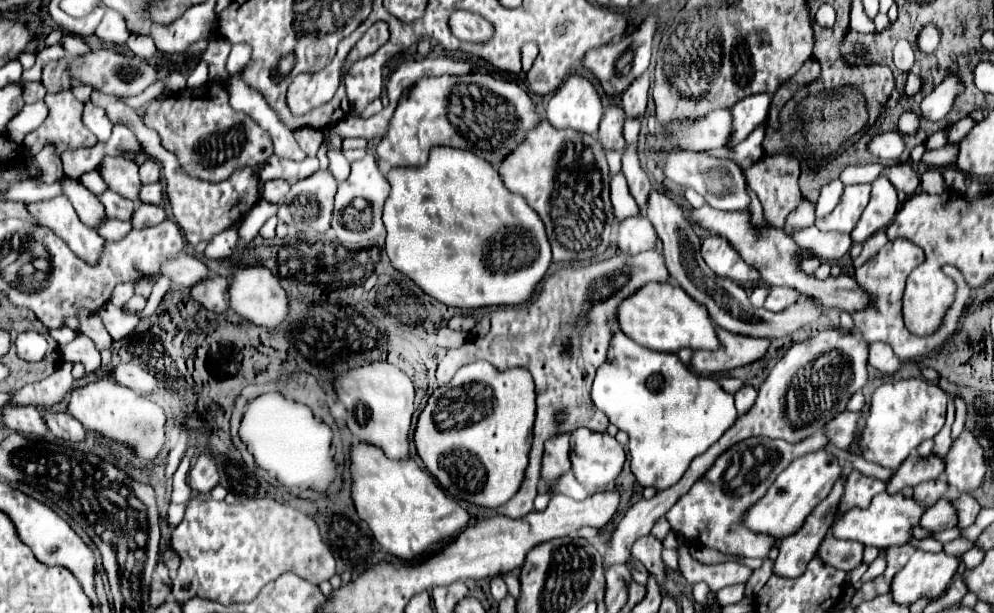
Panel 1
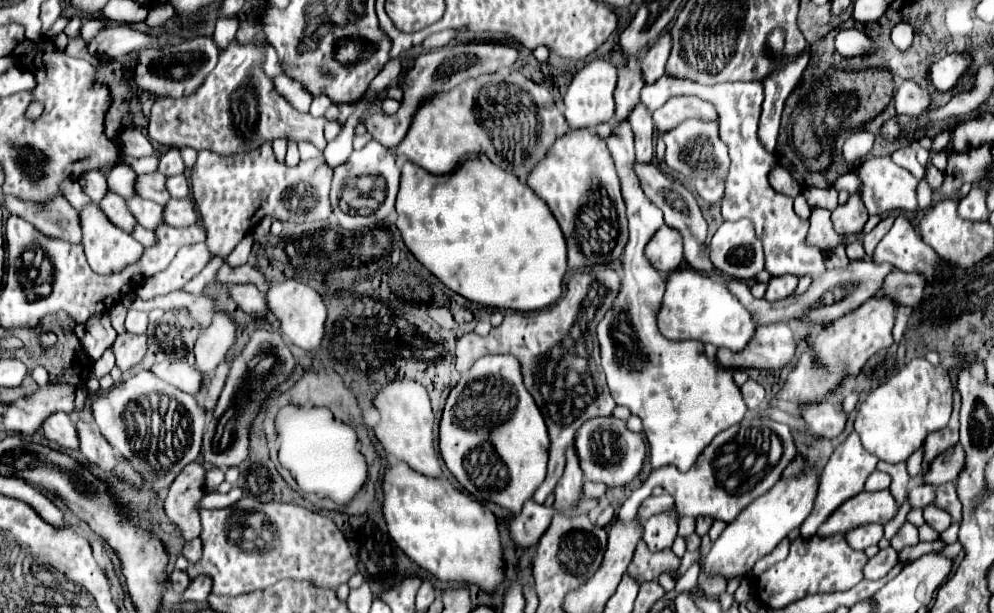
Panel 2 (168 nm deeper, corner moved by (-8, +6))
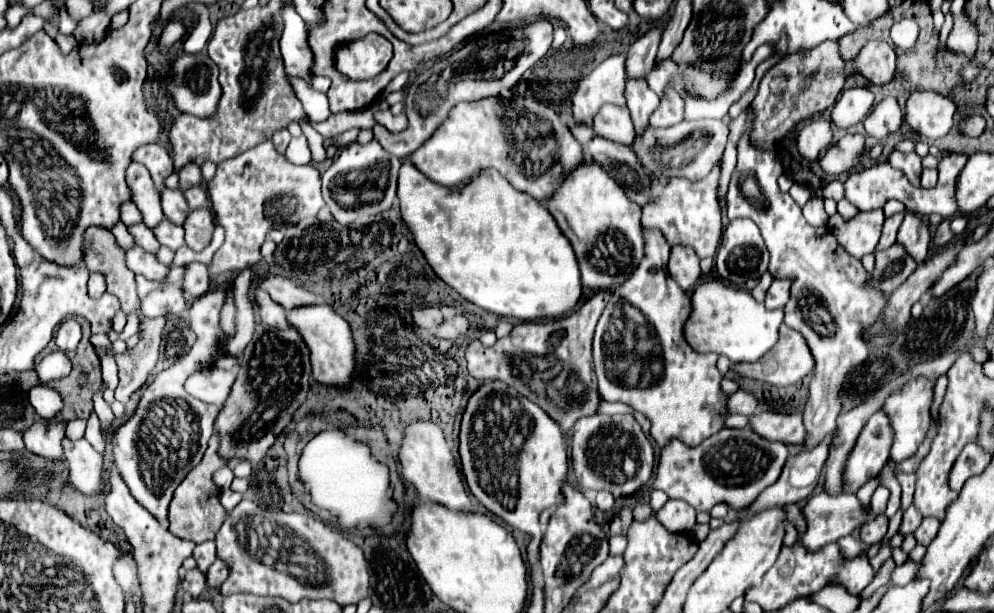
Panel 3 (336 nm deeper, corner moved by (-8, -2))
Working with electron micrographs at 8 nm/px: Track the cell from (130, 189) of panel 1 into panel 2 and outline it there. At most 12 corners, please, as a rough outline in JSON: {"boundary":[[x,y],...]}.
{"boundary":[[165,175],[137,177],[137,195],[159,205],[169,201]]}

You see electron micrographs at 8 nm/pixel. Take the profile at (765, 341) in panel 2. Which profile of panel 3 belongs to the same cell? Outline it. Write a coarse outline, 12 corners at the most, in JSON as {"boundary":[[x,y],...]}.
{"boundary":[[781,325],[779,343],[741,377],[787,387],[815,367],[805,337]]}

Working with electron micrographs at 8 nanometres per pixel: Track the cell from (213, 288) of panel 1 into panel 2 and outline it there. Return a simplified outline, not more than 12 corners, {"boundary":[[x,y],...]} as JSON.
{"boundary":[[251,283],[229,285],[229,297],[249,315],[265,311],[265,295]]}

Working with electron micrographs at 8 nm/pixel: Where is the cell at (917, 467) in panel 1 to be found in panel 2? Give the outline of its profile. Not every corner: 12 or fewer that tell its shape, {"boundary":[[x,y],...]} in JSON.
{"boundary":[[961,445],[929,463],[921,483],[955,481],[963,467]]}

